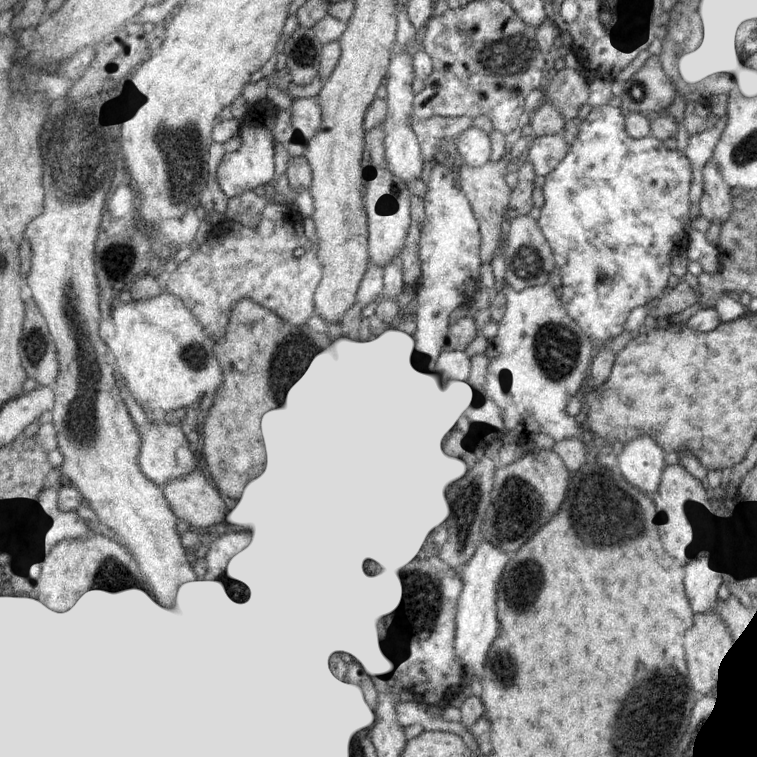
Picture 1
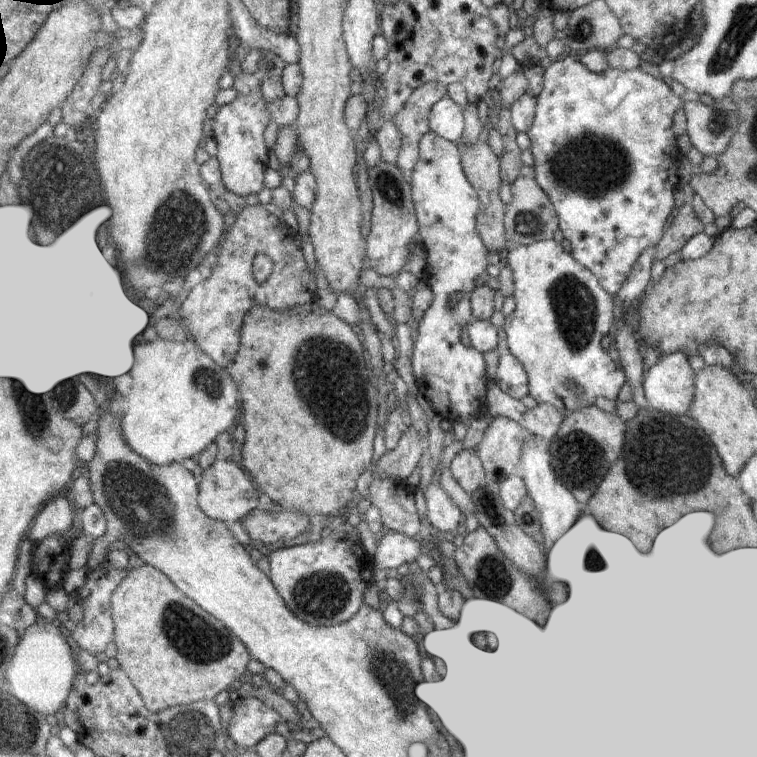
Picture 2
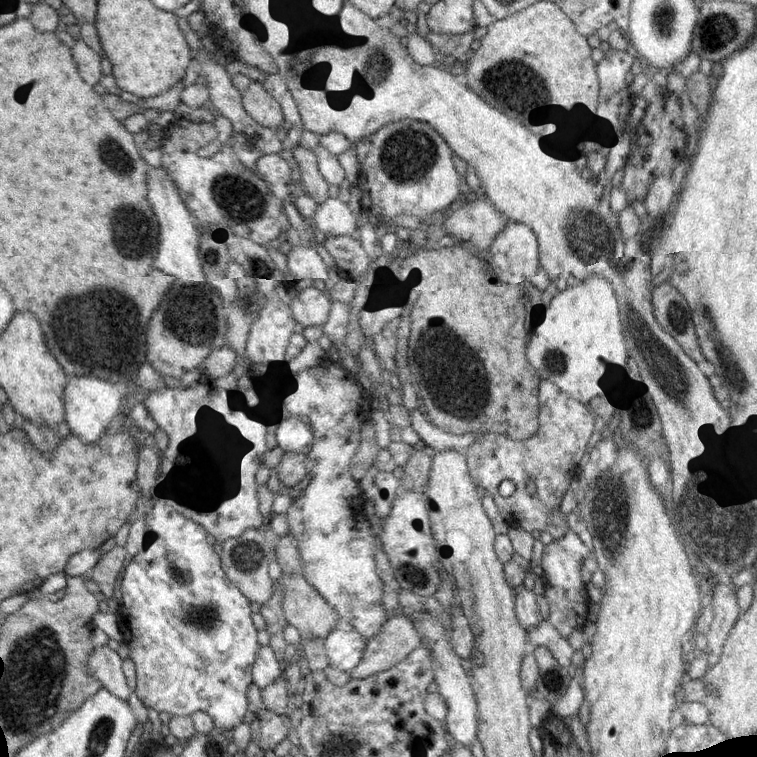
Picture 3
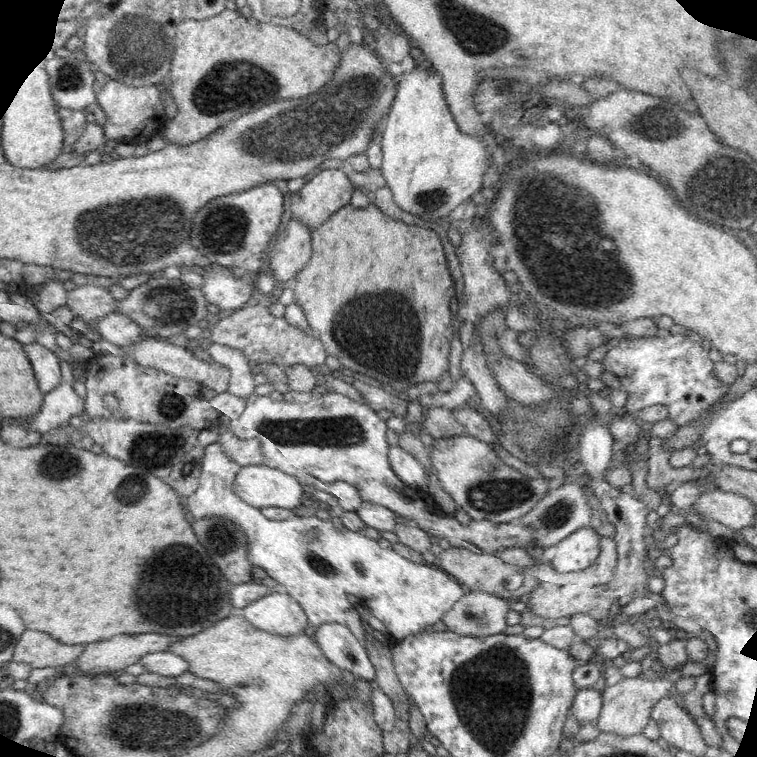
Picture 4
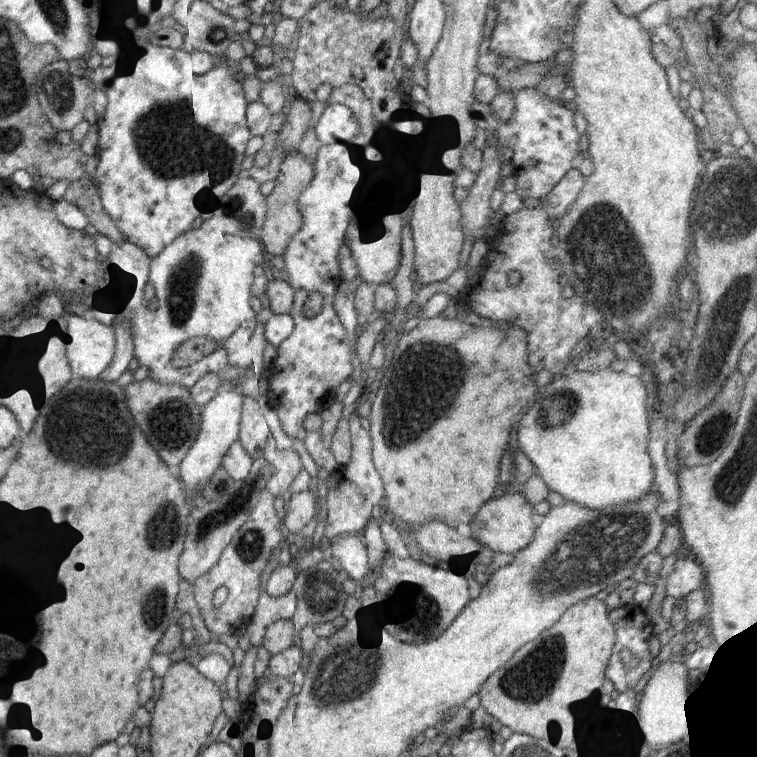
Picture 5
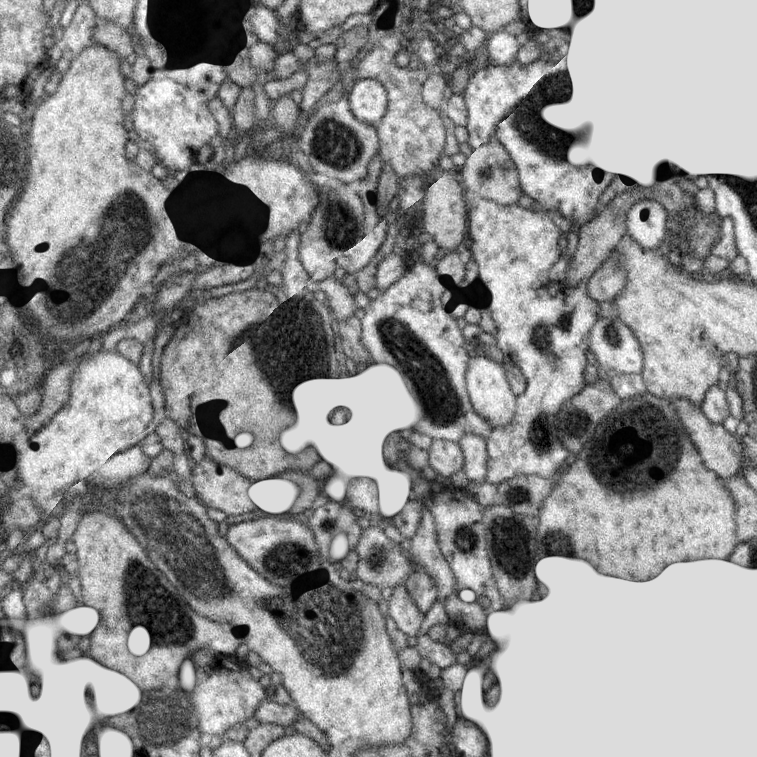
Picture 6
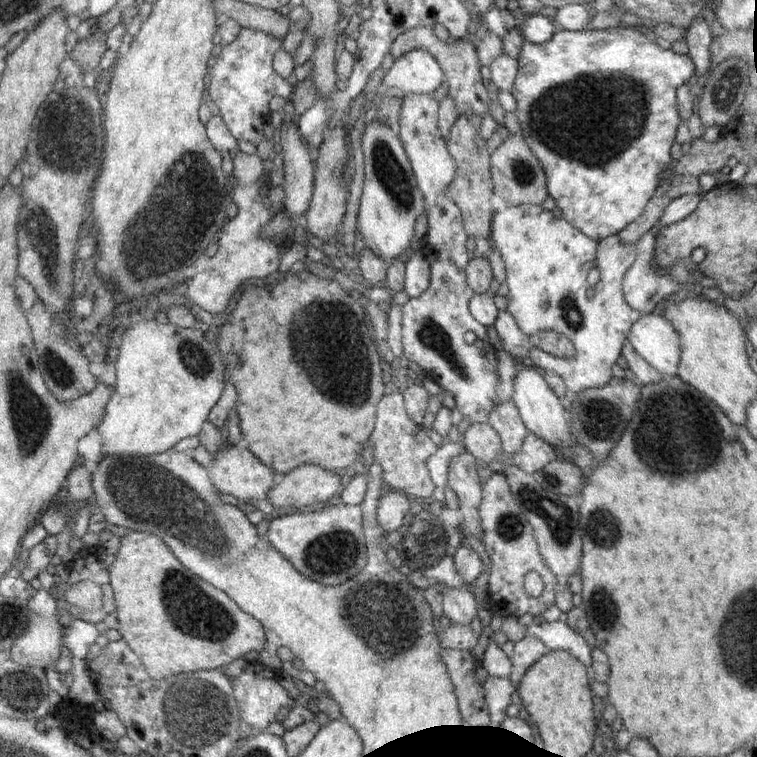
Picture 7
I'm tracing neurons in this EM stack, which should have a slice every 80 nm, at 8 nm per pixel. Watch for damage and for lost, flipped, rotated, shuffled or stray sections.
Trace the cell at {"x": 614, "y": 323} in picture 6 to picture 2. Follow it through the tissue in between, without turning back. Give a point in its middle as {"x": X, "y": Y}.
{"x": 669, "y": 386}

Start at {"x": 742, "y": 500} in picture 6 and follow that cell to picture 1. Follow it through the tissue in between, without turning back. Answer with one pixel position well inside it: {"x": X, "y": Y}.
{"x": 711, "y": 652}

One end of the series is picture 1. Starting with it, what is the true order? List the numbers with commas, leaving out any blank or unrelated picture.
1, 3, 2, 5, 7, 4, 6

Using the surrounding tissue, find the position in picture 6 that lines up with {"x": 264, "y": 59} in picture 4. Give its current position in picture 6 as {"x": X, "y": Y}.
{"x": 120, "y": 596}

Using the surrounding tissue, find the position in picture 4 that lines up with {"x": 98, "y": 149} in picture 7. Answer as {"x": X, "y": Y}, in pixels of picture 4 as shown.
{"x": 688, "y": 210}

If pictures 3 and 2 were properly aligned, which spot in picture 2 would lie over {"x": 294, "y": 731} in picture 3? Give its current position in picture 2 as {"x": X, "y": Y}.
{"x": 505, "y": 45}

